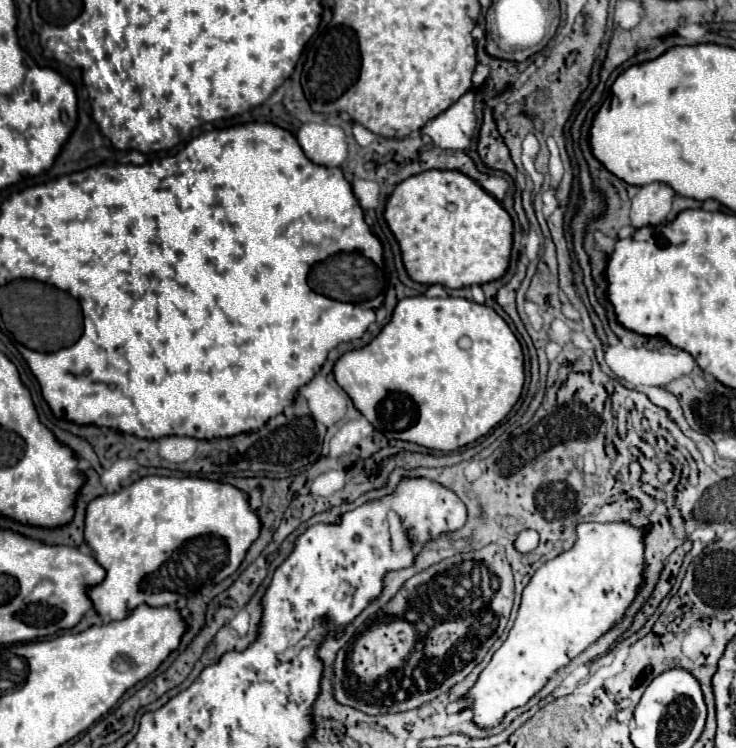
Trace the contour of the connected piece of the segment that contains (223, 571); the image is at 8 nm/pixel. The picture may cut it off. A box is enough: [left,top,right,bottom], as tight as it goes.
[84,475,262,619]

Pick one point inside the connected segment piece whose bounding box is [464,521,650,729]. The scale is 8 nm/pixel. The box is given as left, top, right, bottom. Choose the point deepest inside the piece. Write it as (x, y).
(572, 600)

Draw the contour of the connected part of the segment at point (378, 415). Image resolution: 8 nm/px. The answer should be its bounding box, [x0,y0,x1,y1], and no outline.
[334,295,526,451]

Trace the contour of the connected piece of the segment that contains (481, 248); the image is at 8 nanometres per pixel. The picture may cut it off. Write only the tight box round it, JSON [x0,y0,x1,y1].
[384,171,514,289]

